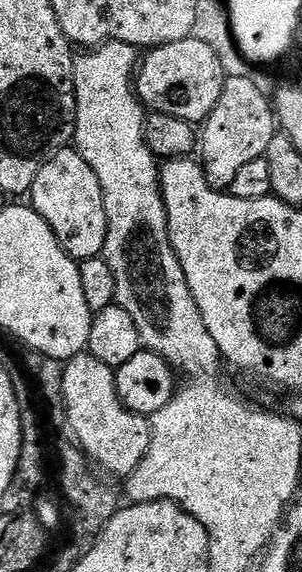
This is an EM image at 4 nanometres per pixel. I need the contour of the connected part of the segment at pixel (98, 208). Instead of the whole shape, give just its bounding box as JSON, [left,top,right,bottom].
[28,148,110,260]

